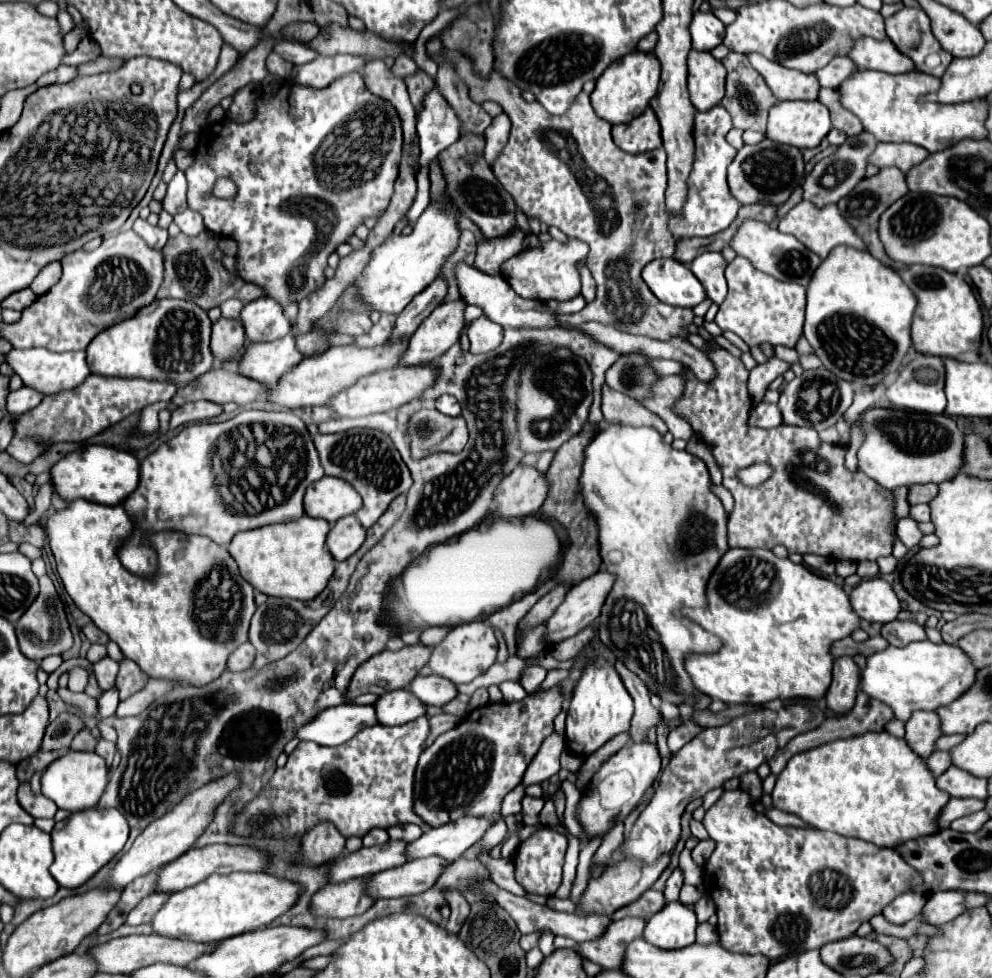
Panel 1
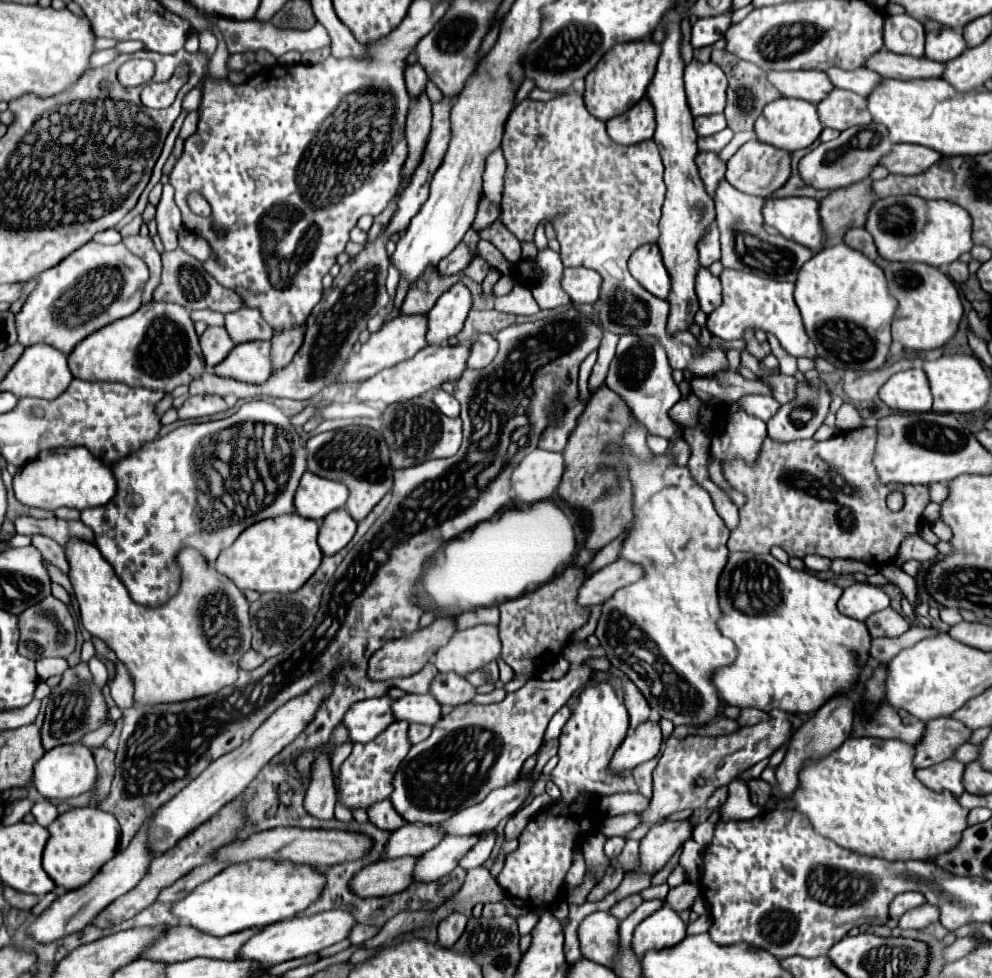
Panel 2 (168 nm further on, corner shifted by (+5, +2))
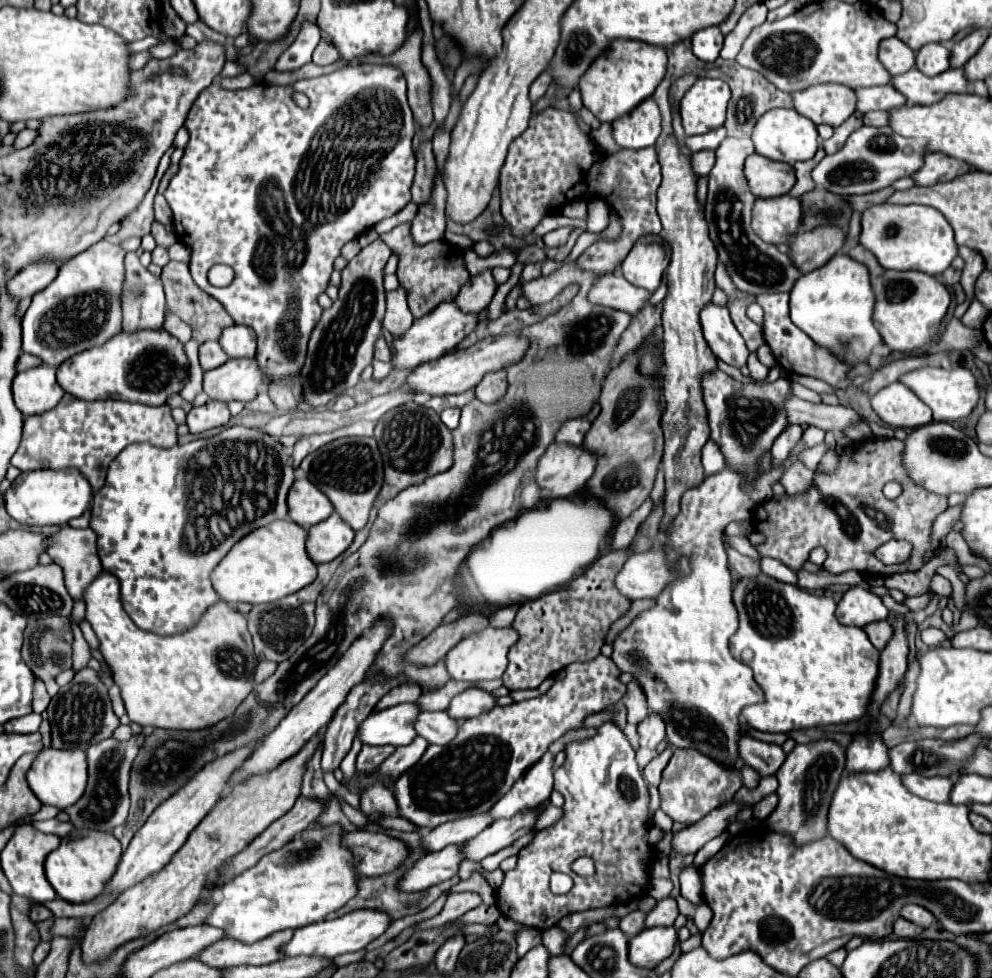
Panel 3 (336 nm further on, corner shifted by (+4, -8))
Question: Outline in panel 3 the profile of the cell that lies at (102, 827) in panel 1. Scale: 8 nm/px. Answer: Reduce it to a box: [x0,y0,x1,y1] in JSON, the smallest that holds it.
[45,830,123,904]

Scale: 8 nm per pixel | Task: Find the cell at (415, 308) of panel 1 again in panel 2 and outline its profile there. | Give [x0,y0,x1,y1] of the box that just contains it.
[438,242,474,276]

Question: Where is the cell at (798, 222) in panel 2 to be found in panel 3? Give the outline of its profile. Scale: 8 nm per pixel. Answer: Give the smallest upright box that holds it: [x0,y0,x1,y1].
[751,194,801,244]

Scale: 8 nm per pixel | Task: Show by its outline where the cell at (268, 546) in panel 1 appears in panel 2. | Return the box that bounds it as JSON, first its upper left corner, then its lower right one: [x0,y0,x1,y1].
[216,514,322,592]

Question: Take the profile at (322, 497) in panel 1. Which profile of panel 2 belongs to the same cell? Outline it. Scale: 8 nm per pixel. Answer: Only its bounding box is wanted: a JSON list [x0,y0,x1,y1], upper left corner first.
[294,472,348,520]

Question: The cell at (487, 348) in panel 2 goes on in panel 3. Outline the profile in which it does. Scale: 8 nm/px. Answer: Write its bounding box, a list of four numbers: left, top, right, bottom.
[475,370,507,404]

